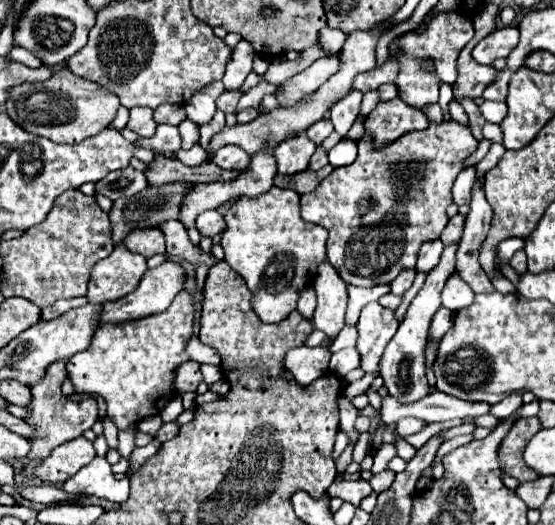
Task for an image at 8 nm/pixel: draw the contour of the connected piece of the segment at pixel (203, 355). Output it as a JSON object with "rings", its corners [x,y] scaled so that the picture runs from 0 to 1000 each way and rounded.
{"rings":[[[346,640],[346,644],[339,648],[335,670],[339,670],[339,678],[342,678],[346,686],[353,686],[353,690],[371,690],[371,693],[396,697],[396,678],[393,678],[393,670],[386,670],[386,667],[375,663],[375,659],[368,659],[368,655],[357,648],[357,640]]]}

